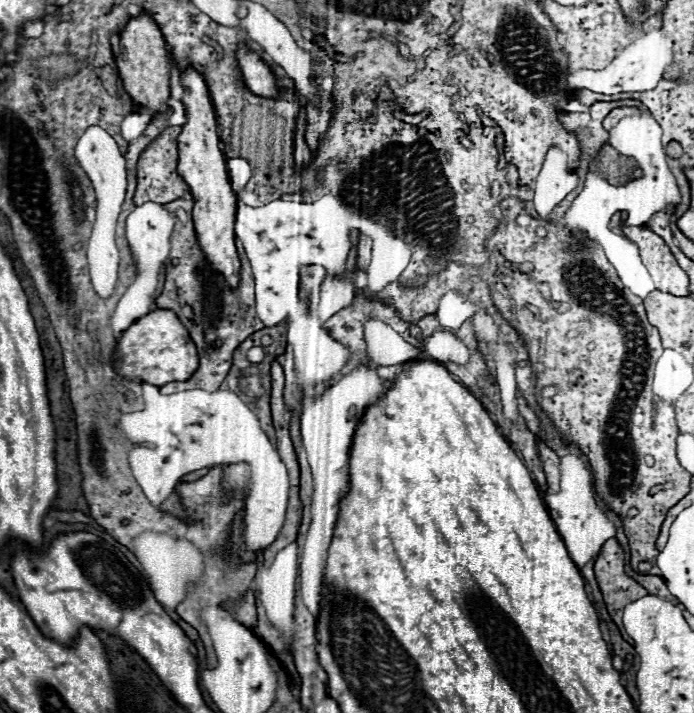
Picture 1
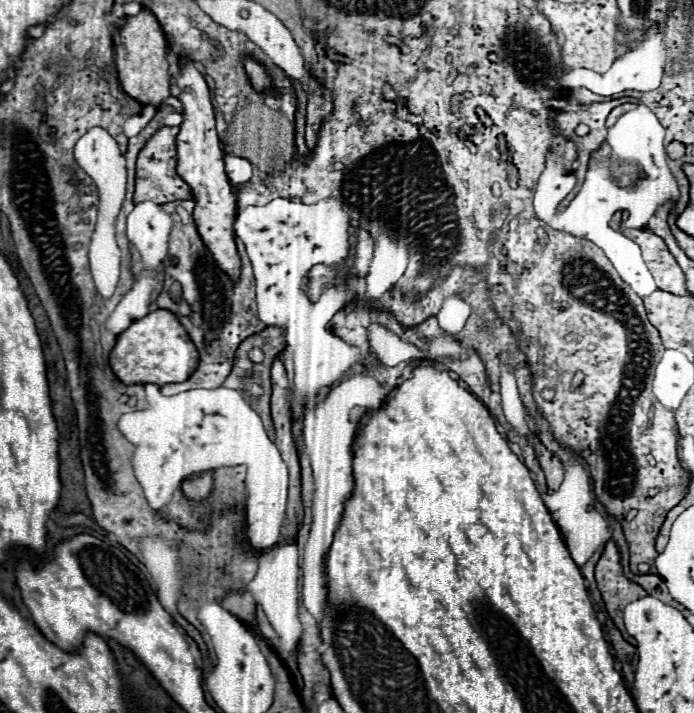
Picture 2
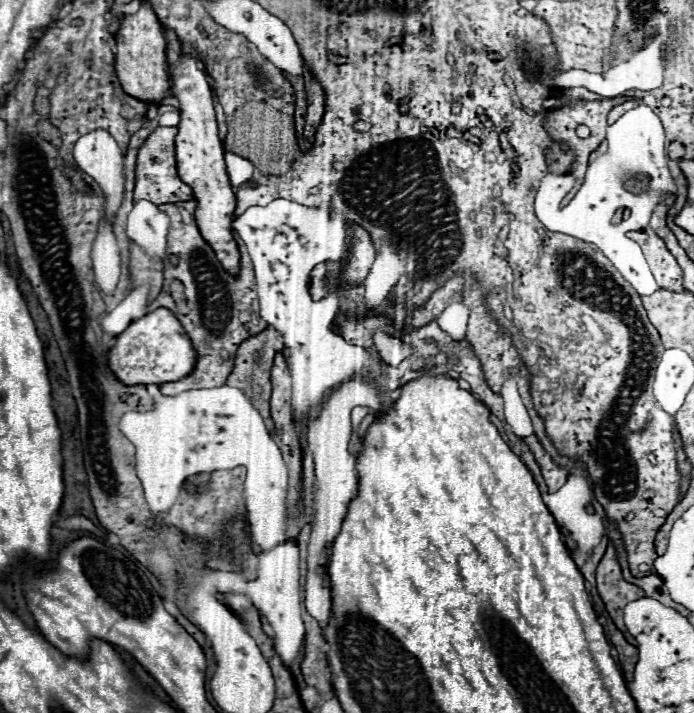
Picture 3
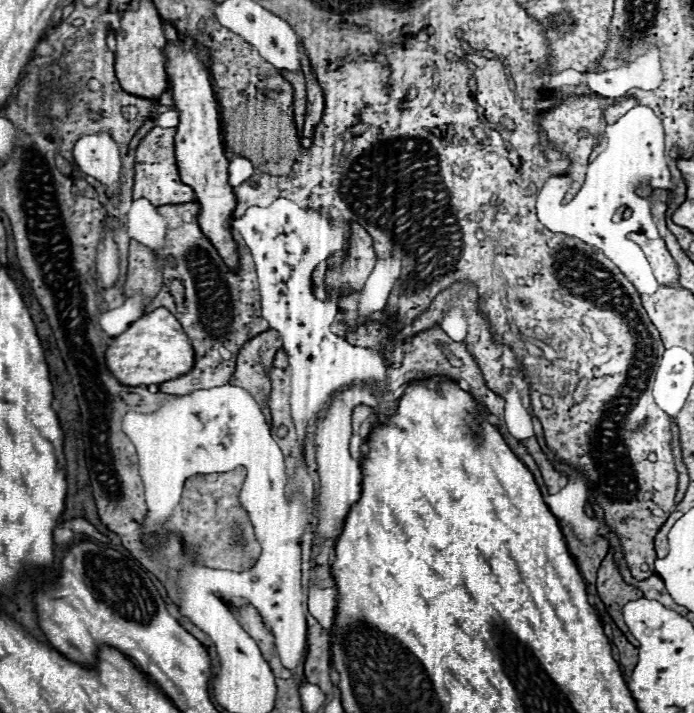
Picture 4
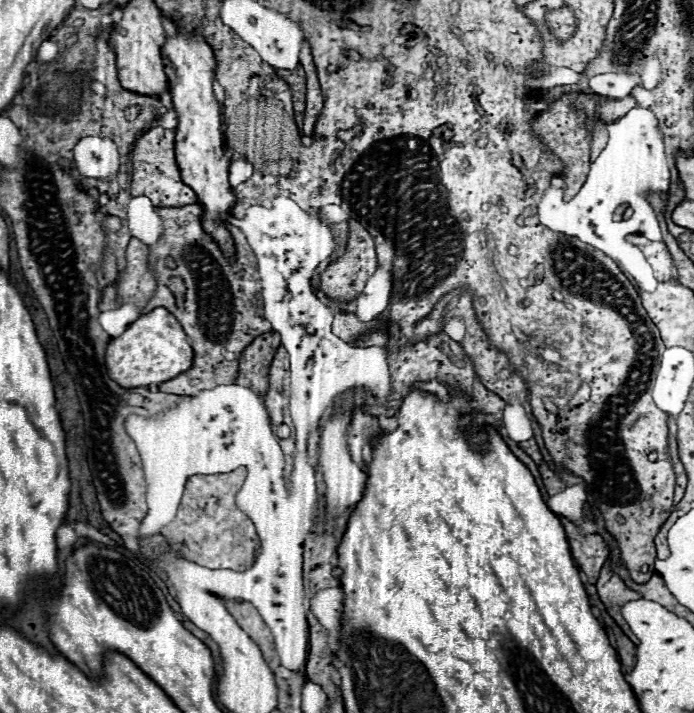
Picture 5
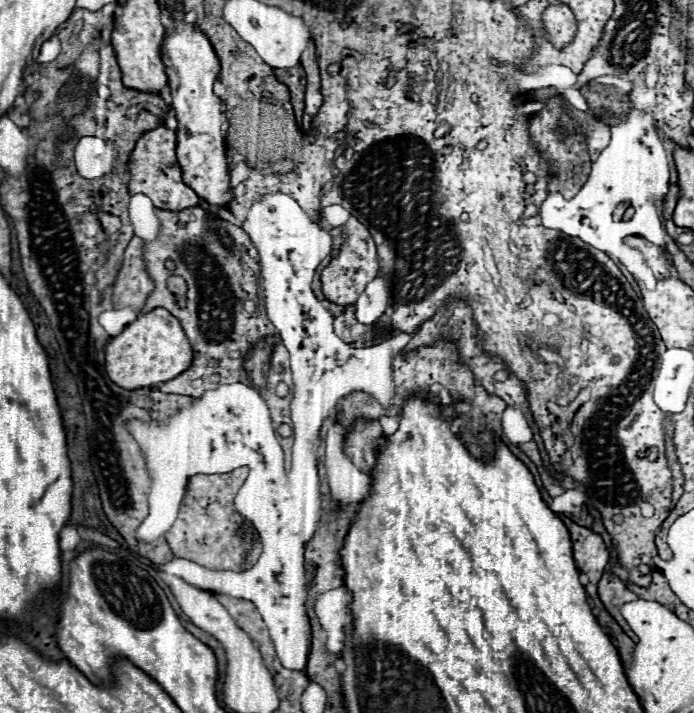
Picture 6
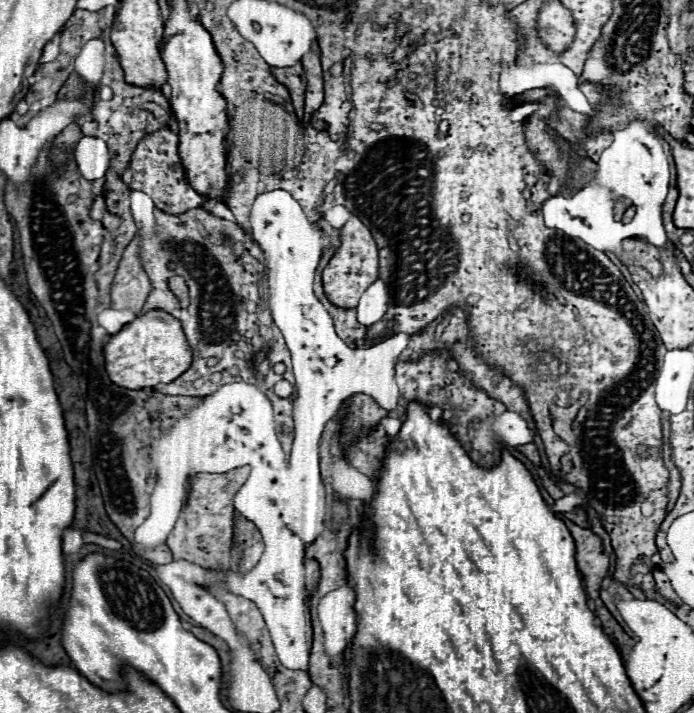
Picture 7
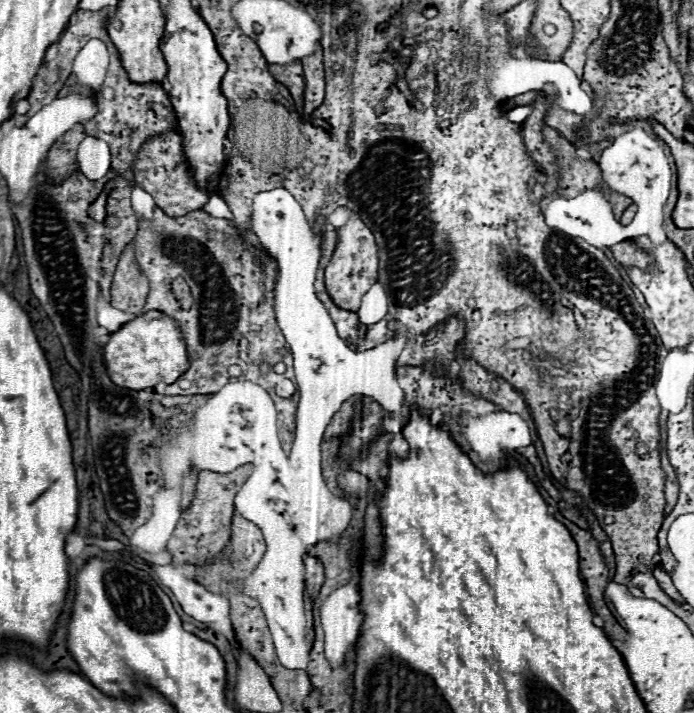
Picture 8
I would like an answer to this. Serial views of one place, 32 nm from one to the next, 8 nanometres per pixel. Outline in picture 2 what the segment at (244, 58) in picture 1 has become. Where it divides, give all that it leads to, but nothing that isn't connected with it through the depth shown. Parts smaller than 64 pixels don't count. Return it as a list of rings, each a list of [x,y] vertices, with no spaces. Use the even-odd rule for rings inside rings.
[[[246,60],[246,62],[244,62],[244,68],[246,68],[246,72],[248,72],[250,80],[252,80],[252,86],[254,86],[256,90],[264,92],[264,90],[270,88],[270,78],[268,78],[264,66],[260,66],[260,64],[254,62],[254,60]]]

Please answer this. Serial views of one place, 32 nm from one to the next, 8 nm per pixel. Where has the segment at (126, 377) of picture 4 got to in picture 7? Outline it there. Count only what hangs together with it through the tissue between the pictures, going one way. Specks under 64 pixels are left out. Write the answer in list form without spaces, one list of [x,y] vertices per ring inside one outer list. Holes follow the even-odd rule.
[[[150,310],[136,320],[128,322],[118,334],[112,334],[108,344],[104,346],[106,372],[110,380],[122,388],[138,390],[152,388],[156,384],[170,384],[182,372],[190,368],[192,352],[188,348],[182,326],[176,318],[172,318],[164,310]]]

